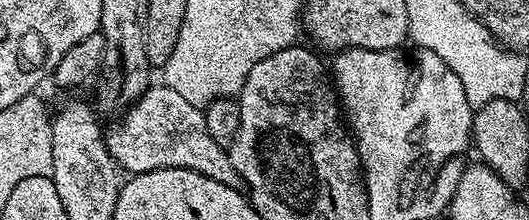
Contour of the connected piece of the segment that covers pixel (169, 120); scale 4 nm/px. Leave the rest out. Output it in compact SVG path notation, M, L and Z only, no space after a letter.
M152 85L119 119L122 119L119 123L108 127L105 136L108 149L123 172L139 175L152 169L192 169L204 173L204 177L212 177L212 181L220 181L220 185L239 186L229 150L208 137L203 108L180 97L176 89Z

